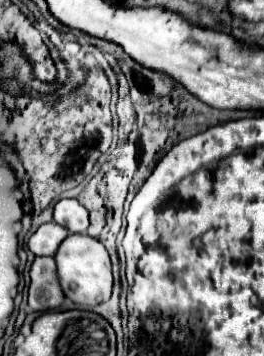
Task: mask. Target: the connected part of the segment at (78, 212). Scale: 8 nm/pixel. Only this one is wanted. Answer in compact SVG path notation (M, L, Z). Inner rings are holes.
M59 200L55 204L53 220L73 234L83 234L89 228L89 214L77 200Z

